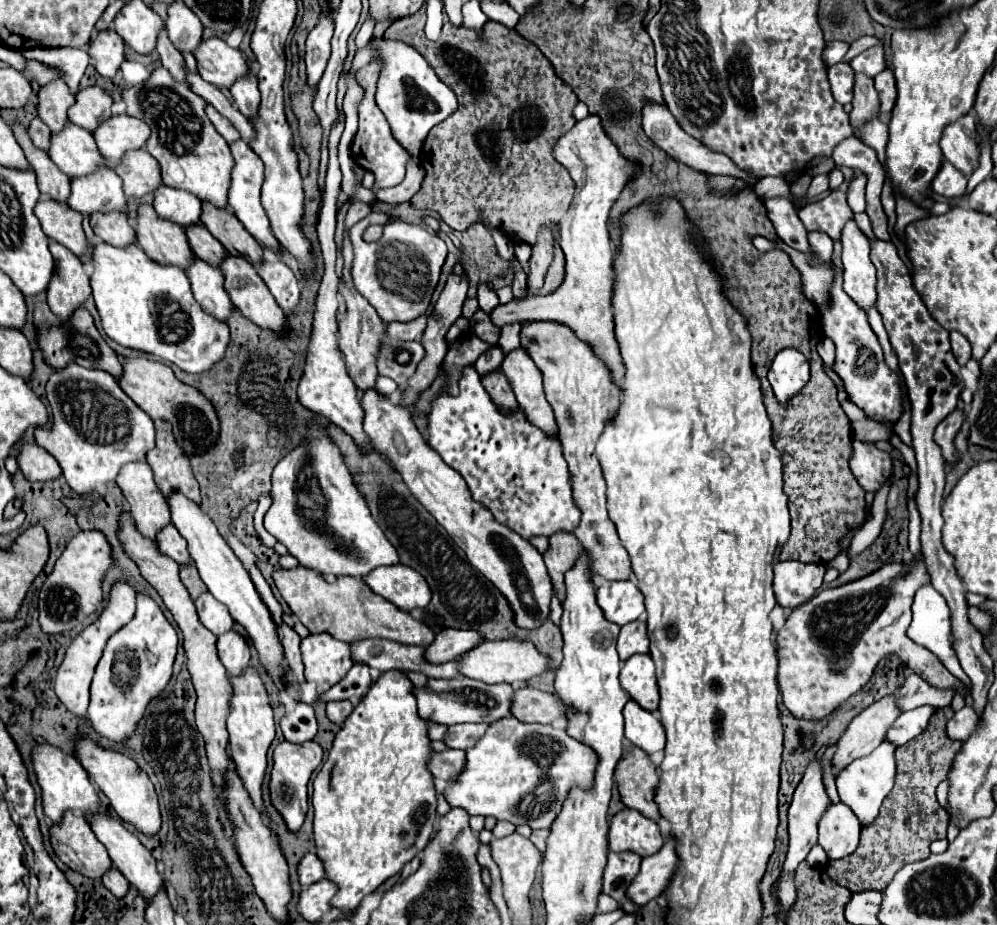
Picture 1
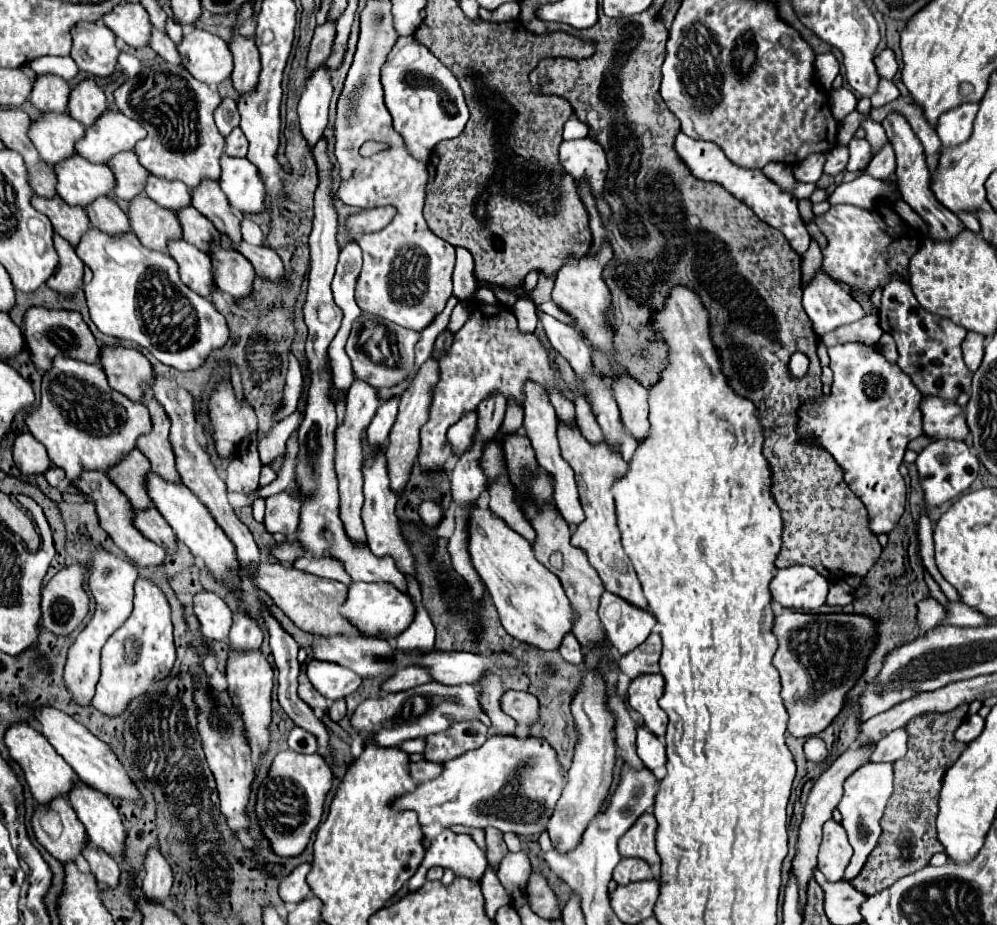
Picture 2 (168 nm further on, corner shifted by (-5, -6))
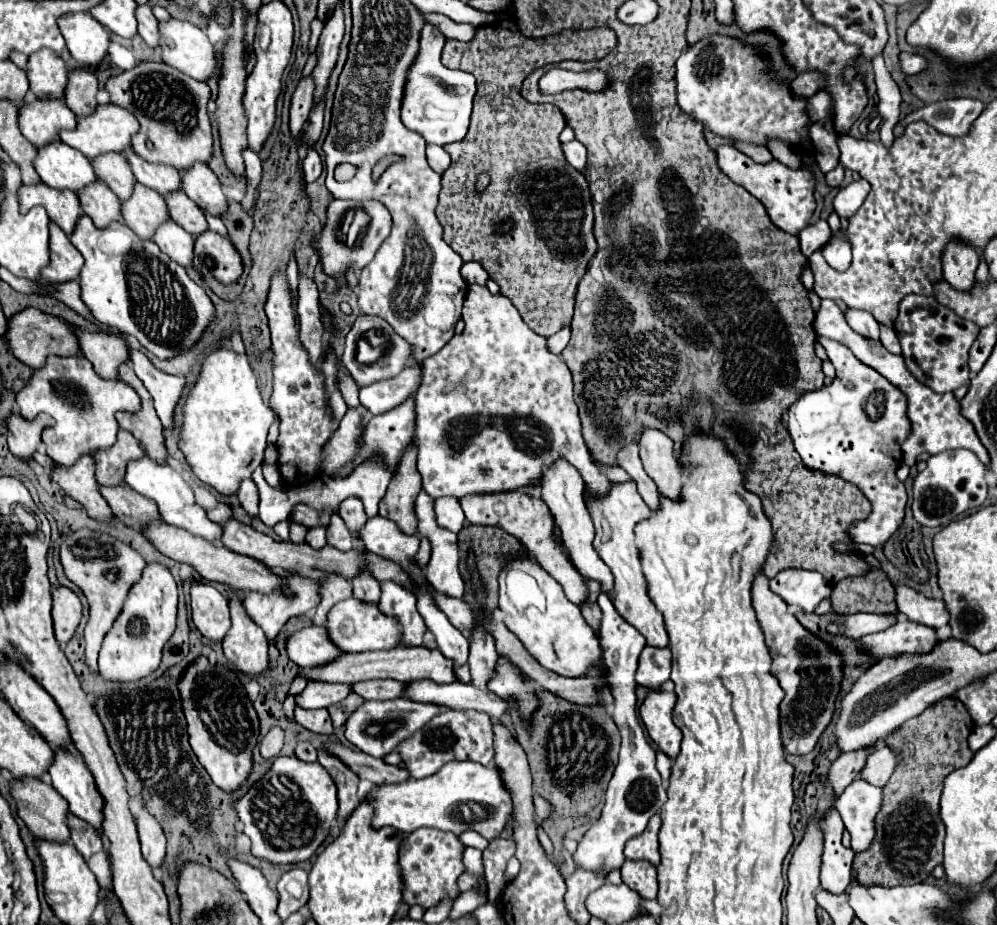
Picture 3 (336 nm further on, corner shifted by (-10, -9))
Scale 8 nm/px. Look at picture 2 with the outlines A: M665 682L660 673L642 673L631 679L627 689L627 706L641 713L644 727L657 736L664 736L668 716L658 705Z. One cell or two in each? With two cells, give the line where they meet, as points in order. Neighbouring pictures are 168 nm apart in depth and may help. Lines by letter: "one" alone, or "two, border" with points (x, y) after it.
A: one

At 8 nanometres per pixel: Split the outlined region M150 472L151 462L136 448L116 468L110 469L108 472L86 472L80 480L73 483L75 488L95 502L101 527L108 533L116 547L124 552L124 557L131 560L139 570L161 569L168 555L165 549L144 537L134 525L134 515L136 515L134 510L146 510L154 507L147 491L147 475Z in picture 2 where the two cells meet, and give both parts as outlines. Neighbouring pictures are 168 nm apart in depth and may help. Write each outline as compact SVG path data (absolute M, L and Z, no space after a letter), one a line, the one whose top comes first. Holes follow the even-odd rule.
M136 448L106 474L125 493L134 510L146 510L154 507L147 491L147 475L150 472L151 462Z
M86 472L81 476L80 480L73 483L75 488L78 488L88 499L95 502L95 507L101 527L108 533L112 541L121 552L124 552L124 557L139 568L143 569L161 569L165 558L168 555L165 549L153 543L153 541L144 537L141 531L137 530L134 525L134 508L131 505L125 493L117 488L113 481L109 480L106 472Z

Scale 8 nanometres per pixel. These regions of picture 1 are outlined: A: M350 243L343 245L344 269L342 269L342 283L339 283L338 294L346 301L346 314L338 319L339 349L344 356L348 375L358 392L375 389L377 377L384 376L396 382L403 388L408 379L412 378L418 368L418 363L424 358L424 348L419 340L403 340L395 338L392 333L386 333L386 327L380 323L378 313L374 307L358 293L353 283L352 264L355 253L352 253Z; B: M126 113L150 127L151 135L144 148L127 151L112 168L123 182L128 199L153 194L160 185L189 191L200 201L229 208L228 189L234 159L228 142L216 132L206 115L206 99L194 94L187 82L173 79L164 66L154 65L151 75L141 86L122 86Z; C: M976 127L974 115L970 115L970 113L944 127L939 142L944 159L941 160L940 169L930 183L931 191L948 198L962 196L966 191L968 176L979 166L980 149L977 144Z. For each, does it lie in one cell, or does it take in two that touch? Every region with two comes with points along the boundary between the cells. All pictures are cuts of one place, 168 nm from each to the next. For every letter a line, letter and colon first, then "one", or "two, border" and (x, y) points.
A: two, border (385, 332), (378, 343), (378, 352), (375, 356), (375, 366), (379, 375)
B: two, border (144, 147), (157, 162), (163, 183)
C: two, border (944, 159), (956, 169), (967, 177)

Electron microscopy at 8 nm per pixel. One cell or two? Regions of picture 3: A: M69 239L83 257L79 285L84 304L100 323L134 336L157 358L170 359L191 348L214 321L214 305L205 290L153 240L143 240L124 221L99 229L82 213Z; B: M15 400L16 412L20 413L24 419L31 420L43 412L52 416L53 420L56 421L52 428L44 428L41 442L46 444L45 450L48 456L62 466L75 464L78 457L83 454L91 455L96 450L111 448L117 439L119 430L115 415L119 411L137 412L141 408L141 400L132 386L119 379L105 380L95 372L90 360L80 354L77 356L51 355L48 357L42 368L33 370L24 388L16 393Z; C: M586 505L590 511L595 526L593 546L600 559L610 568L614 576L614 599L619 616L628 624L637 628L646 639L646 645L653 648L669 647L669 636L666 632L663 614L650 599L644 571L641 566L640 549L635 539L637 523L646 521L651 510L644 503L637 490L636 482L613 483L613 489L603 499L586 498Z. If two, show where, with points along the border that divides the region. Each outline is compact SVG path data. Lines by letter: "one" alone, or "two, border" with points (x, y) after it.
A: one
B: one
C: one

